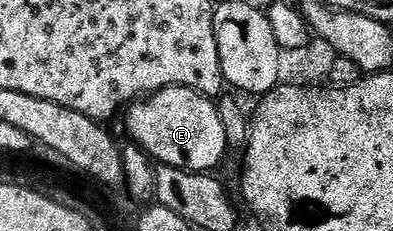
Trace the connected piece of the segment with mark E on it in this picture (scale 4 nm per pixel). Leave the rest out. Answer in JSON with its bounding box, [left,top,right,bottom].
[125,86,228,172]

